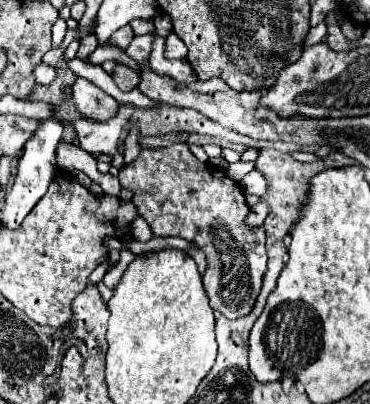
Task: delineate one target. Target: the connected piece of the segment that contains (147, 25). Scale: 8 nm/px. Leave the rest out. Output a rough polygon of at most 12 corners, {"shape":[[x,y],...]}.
{"shape":[[134,19],[129,24],[135,35],[155,30],[153,20]]}

